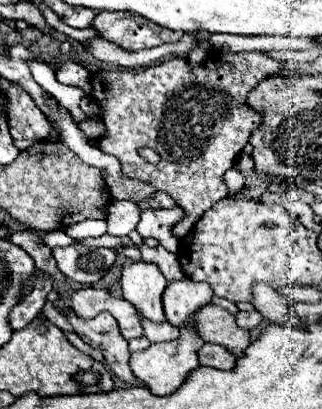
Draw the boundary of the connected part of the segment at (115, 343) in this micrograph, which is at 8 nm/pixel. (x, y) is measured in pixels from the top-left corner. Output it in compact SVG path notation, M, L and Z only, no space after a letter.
M72 310L64 312L66 320L72 324L74 332L92 348L100 350L104 360L108 362L108 366L112 368L112 372L122 378L124 382L132 384L132 386L140 386L142 382L134 378L130 366L128 366L128 358L130 358L130 350L128 350L128 342L120 336L116 318L108 312L98 314L96 318L84 320L80 316L76 316Z

